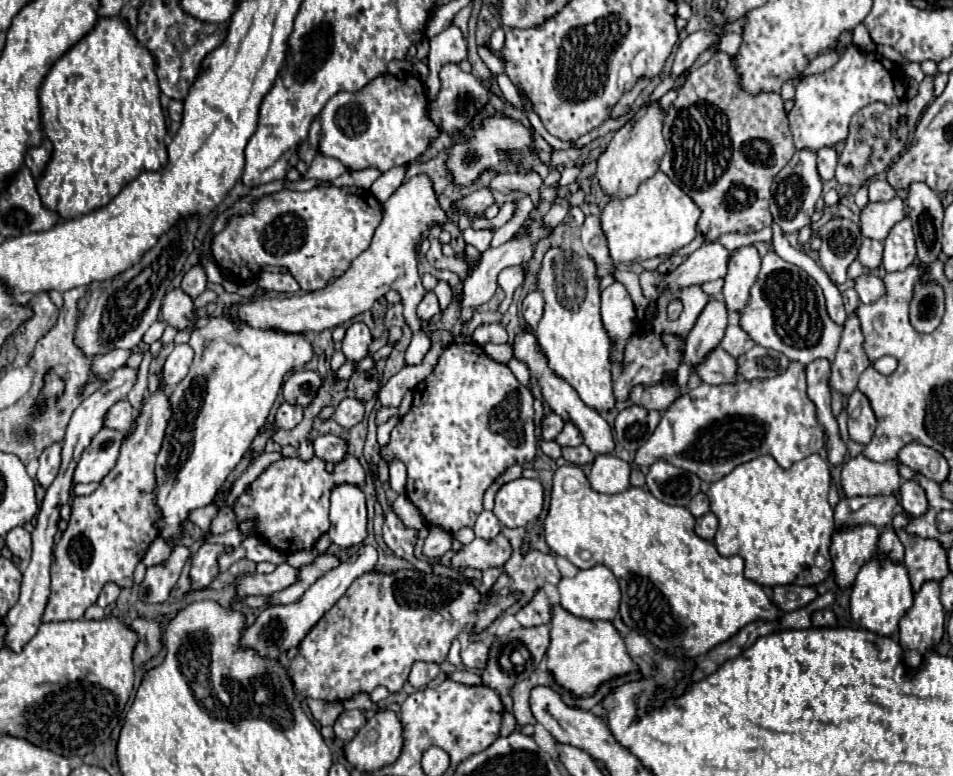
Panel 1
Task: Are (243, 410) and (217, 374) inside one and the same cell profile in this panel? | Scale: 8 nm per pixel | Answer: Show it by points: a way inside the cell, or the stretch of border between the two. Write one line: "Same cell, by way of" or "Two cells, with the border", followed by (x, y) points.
Same cell, by way of (227, 406)

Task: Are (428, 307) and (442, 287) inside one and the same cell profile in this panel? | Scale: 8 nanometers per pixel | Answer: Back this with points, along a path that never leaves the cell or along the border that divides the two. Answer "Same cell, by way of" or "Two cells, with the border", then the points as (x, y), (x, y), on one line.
Two cells, with the border (429, 321), (432, 317), (434, 317), (440, 312), (439, 301), (433, 290)

